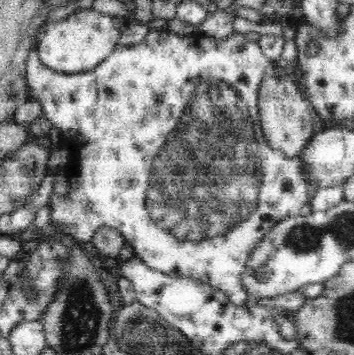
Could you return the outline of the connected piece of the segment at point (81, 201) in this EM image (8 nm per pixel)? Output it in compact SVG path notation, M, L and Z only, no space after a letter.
M162 28L152 30L147 34L147 37L141 44L135 44L136 46L125 47L122 44L117 44L118 46L113 50L113 53L101 64L97 69L91 70L87 73L79 73L79 74L63 74L63 73L55 73L55 71L47 70L47 67L43 66L41 60L38 58L38 53L35 49L31 50L28 55L27 66L26 66L26 83L28 88L28 94L31 96L31 100L37 100L41 103L42 111L44 112L44 116L47 117L47 121L51 123L52 128L56 128L61 131L60 141L58 145L60 148L65 148L67 152L70 152L70 160L66 164L67 169L67 177L69 179L69 192L67 194L55 194L51 192L50 202L48 202L50 206L50 219L51 225L59 225L62 228L63 234L70 235L77 244L84 244L89 242L94 237L94 234L97 232L97 229L100 226L110 226L118 230L125 239L125 242L131 244L134 248L134 256L139 257L145 264L147 264L148 268L153 270L157 270L163 272L169 276L177 276L177 277L191 277L197 279L199 282L211 285L219 290L225 292L225 294L229 295L229 300L232 303L235 303L237 306L243 306L245 302L247 302L246 292L242 288L242 284L240 284L239 278L243 276L245 266L247 266L246 262L250 257L251 251L254 249L254 246L272 229L272 226L275 226L278 221L285 220L289 217L299 216L301 214L301 210L309 204L309 190L307 189L307 183L304 180L304 173L302 172L301 162L299 158L289 159L283 156L282 153L279 153L278 150L271 148L266 141L267 138L263 134L263 129L261 129L261 119L259 118L258 113L258 92L260 87L260 82L264 79L269 72L269 64L270 61L263 55L262 49L259 47L257 42L248 41L245 36L239 34L234 31L234 34L225 40L214 40L209 39L209 37L205 37L203 34L195 34L190 36L179 36L175 33L171 33L169 29Z

